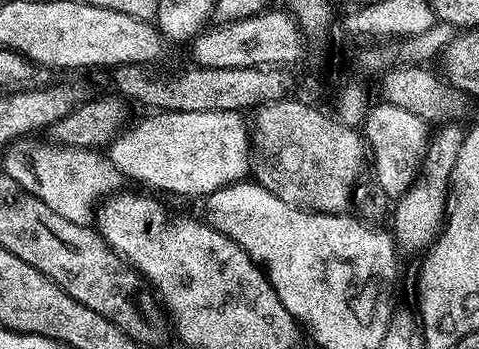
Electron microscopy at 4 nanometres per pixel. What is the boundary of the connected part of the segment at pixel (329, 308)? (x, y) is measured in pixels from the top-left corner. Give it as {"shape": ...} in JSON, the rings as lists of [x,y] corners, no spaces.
{"shape":[[[247,178],[209,194],[205,197],[205,204],[207,204],[207,213],[205,213],[207,223],[212,224],[217,231],[229,238],[233,238],[253,257],[256,264],[265,269],[267,278],[271,281],[277,298],[281,298],[285,310],[289,310],[292,318],[298,320],[308,333],[315,328],[327,326],[329,312],[337,316],[341,311],[340,301],[336,293],[334,296],[331,292],[323,292],[323,280],[319,277],[323,272],[322,266],[319,265],[319,247],[322,246],[323,239],[327,236],[327,227],[330,226],[332,220],[328,213],[309,212],[305,208],[295,208],[289,202],[281,202],[281,198],[265,190],[265,186]]]}

